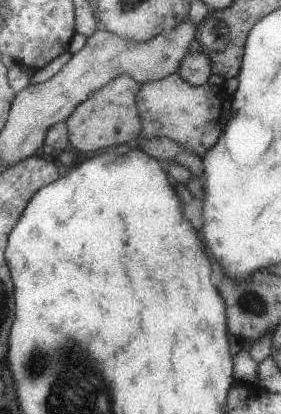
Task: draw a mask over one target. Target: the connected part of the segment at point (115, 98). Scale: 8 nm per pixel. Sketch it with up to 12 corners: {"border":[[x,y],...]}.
{"border":[[107,82],[66,118],[68,150],[136,139],[141,84]]}

